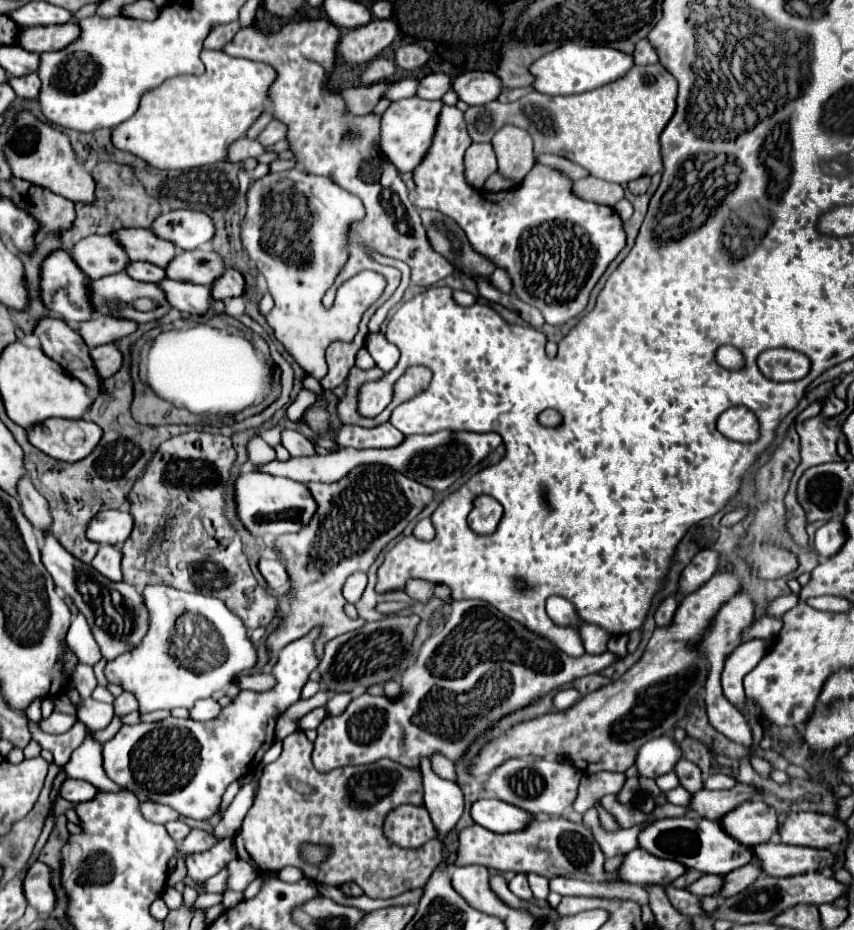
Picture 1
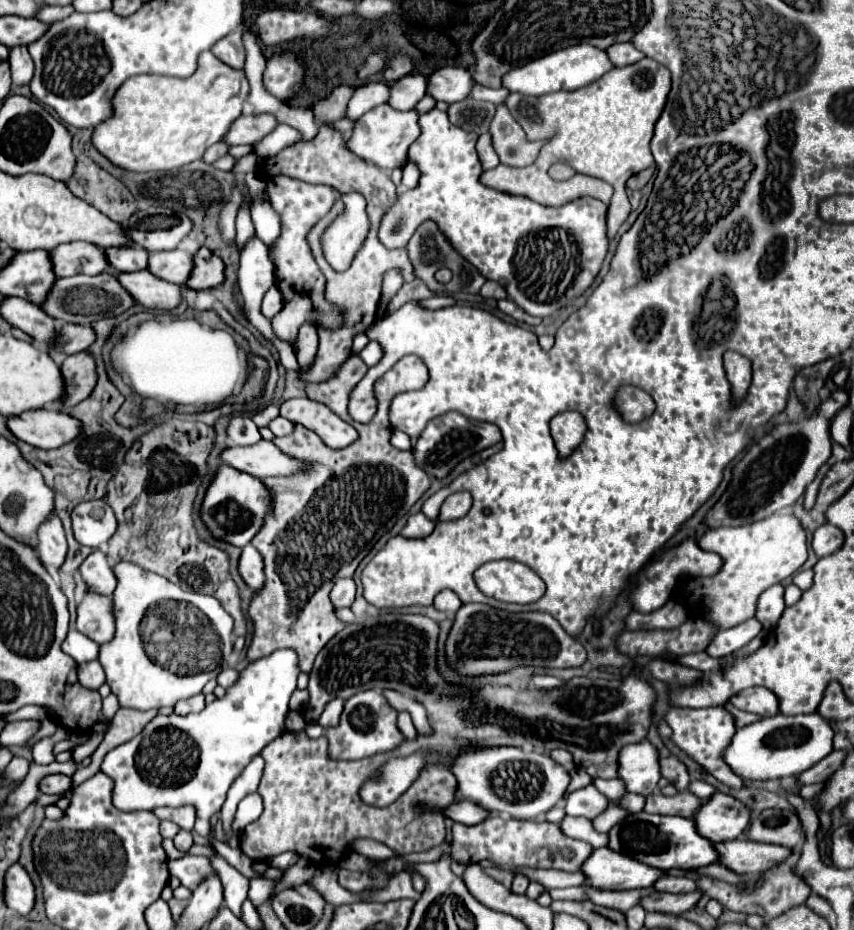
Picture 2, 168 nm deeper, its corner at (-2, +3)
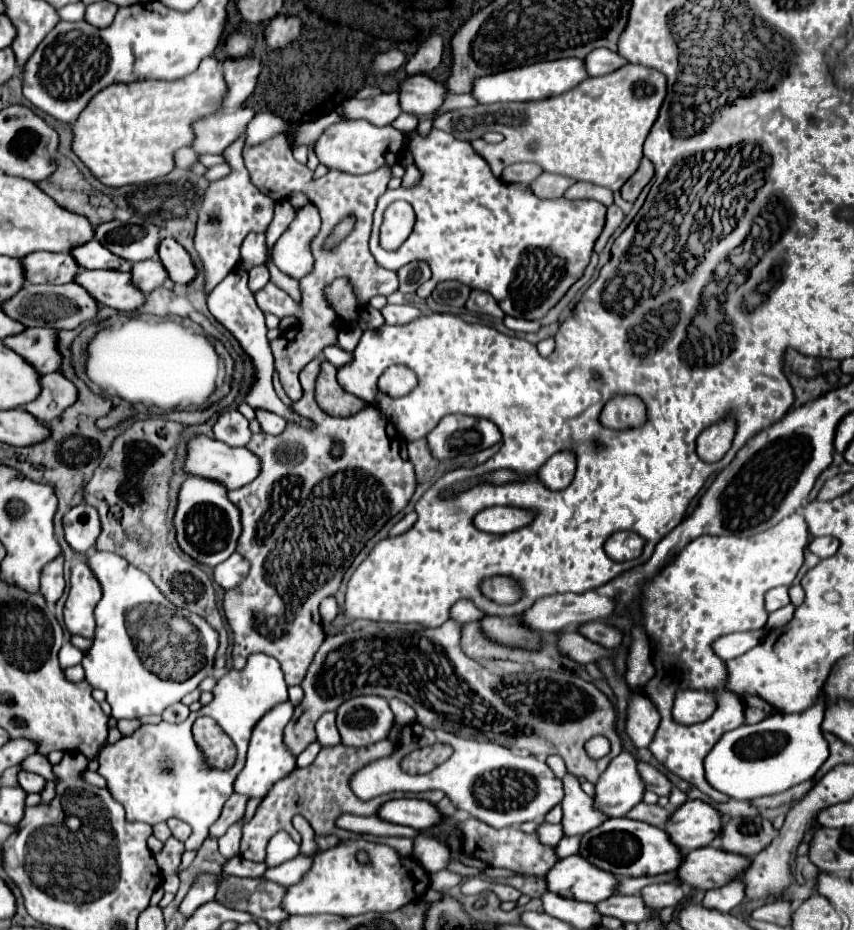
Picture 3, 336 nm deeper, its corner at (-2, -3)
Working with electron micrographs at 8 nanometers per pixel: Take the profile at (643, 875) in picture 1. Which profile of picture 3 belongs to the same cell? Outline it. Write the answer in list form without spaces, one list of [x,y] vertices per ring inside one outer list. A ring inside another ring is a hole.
[[[574,855],[562,859],[546,875],[550,891],[586,903],[600,903],[616,895],[618,877],[592,865],[586,857]]]

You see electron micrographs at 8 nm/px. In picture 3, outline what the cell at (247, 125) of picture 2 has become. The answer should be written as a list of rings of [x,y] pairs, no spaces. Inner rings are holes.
[[[242,107],[236,111],[218,111],[214,117],[204,117],[194,123],[196,141],[192,149],[198,153],[224,153],[224,149],[246,133],[248,123],[254,117],[254,109]]]

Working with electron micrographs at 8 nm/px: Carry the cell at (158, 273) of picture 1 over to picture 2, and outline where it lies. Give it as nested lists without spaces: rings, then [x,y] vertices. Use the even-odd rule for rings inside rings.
[[[110,247],[106,249],[106,261],[116,271],[140,271],[148,267],[148,253],[140,247]]]

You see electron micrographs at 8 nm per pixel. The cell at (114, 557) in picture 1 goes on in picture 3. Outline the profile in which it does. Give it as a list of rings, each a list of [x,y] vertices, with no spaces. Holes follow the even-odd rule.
[[[80,561],[72,567],[70,593],[64,605],[64,623],[70,633],[94,637],[94,609],[102,597],[102,587],[88,567]]]

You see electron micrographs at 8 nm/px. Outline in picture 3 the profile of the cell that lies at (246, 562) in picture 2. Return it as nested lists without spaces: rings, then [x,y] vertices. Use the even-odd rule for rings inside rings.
[[[232,553],[224,563],[214,567],[214,581],[224,589],[234,589],[242,583],[242,579],[246,579],[248,571],[248,559],[244,559],[240,553]]]

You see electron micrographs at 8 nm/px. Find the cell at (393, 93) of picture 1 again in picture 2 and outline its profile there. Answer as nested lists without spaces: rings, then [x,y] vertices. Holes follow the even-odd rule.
[[[366,83],[354,91],[344,117],[346,119],[358,119],[366,111],[374,109],[376,105],[386,103],[388,95],[390,95],[390,87],[386,83]]]

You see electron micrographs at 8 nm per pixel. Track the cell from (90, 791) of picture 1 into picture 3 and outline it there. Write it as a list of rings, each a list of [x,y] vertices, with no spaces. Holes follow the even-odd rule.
[[[22,771],[20,777],[18,777],[18,781],[20,781],[20,787],[22,787],[26,793],[42,793],[44,787],[46,787],[44,777],[40,777],[40,775],[36,775],[36,773],[28,773],[28,771]]]

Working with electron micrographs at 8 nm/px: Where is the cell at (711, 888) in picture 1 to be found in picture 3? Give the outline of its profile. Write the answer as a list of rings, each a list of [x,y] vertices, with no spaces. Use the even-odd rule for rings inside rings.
[[[658,883],[658,885],[648,885],[640,891],[642,899],[646,905],[652,909],[664,909],[664,907],[674,907],[678,905],[686,893],[678,883]]]

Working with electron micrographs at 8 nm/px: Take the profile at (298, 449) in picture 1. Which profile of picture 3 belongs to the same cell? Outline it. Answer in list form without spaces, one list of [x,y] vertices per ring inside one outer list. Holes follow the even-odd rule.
[[[256,411],[256,419],[258,419],[262,431],[268,435],[280,435],[286,429],[286,421],[282,421],[282,417],[274,417],[274,413]]]

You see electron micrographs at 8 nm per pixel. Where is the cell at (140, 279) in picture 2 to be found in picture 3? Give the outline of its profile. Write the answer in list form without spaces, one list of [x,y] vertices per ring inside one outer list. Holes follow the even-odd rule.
[[[88,271],[78,273],[78,281],[88,289],[90,295],[98,297],[102,305],[114,307],[118,311],[134,313],[146,305],[146,293],[132,283],[130,273],[122,271]]]

